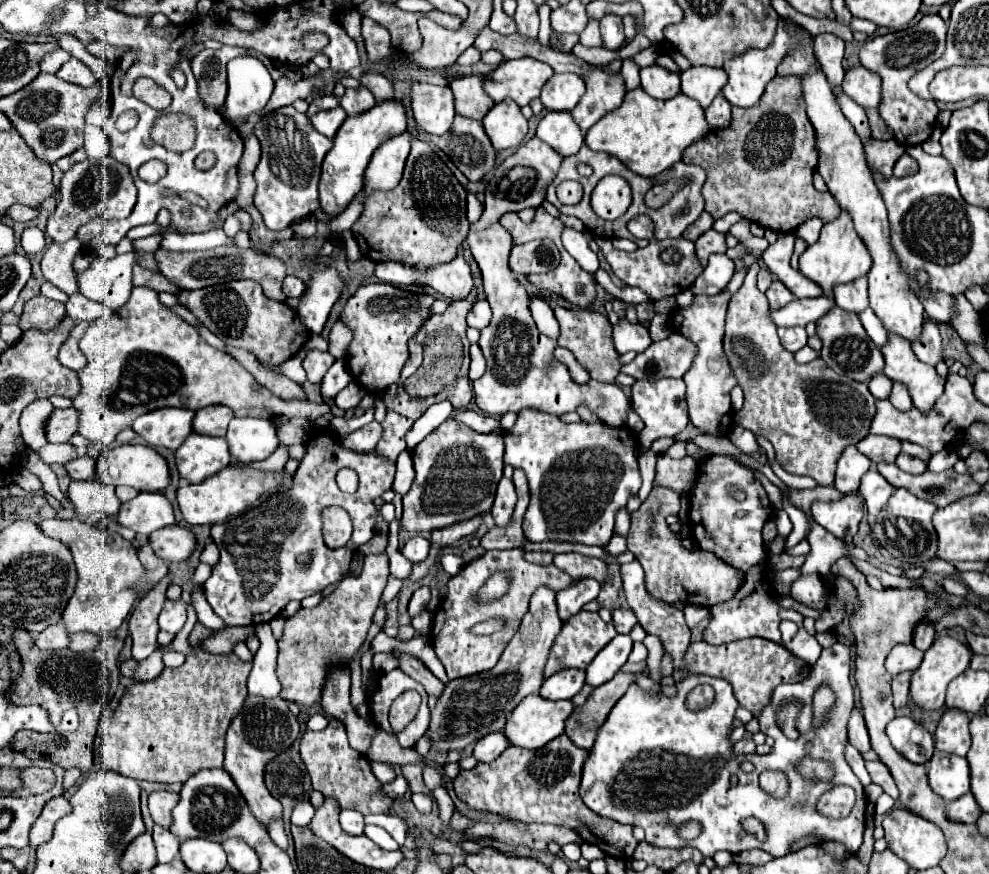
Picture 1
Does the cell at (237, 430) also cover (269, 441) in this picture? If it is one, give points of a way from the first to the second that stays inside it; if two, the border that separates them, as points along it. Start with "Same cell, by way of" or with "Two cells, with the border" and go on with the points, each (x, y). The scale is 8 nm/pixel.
Same cell, by way of (253, 440)

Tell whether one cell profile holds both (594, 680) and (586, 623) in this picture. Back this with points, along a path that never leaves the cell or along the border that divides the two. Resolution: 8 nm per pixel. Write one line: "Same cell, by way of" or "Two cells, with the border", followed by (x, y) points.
Two cells, with the border (586, 668), (617, 634)

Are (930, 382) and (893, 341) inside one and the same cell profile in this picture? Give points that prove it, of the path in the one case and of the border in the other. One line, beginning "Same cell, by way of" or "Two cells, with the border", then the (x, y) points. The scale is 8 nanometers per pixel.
Same cell, by way of (907, 368)

